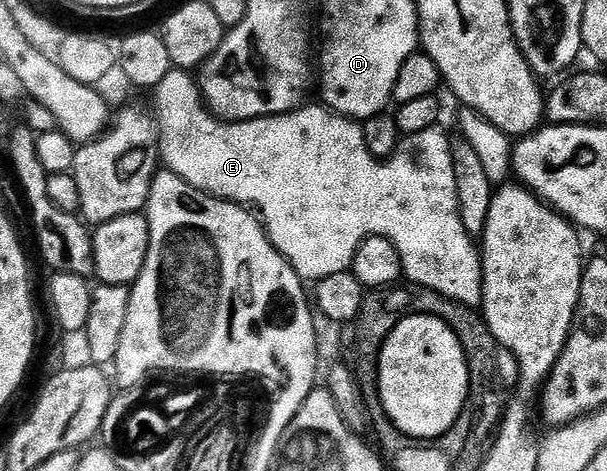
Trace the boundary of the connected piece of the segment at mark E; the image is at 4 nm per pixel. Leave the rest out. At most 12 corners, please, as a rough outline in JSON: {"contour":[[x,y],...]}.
{"contour":[[171,69],[159,155],[305,281],[382,235],[481,307],[451,139],[382,161],[324,105],[222,123]]}

